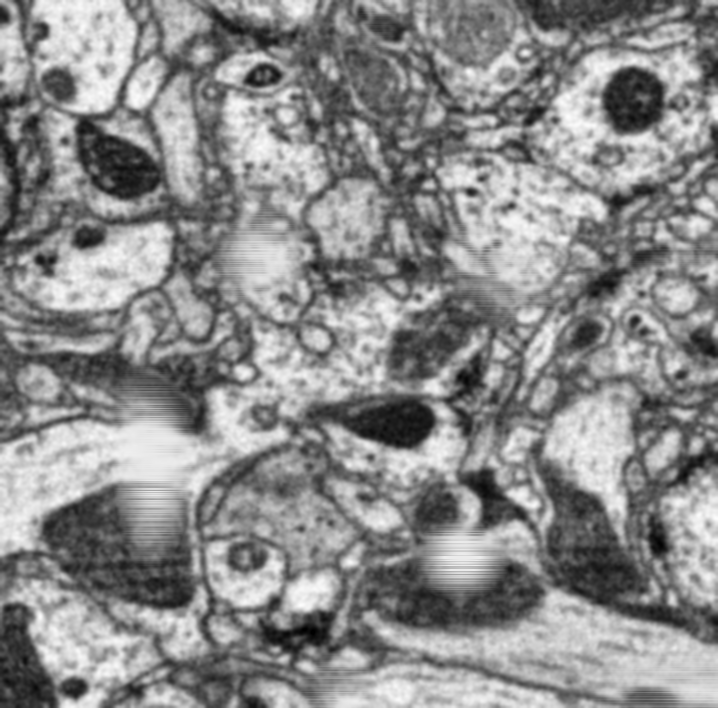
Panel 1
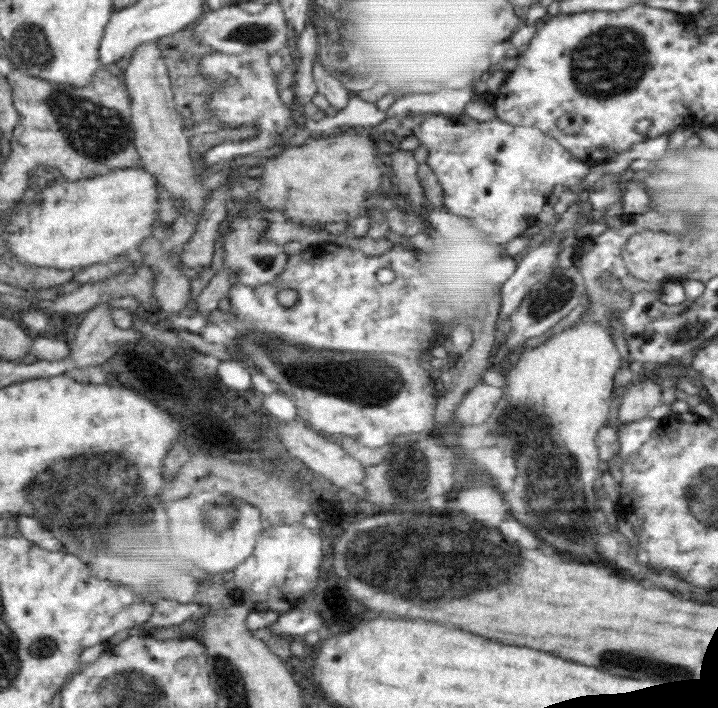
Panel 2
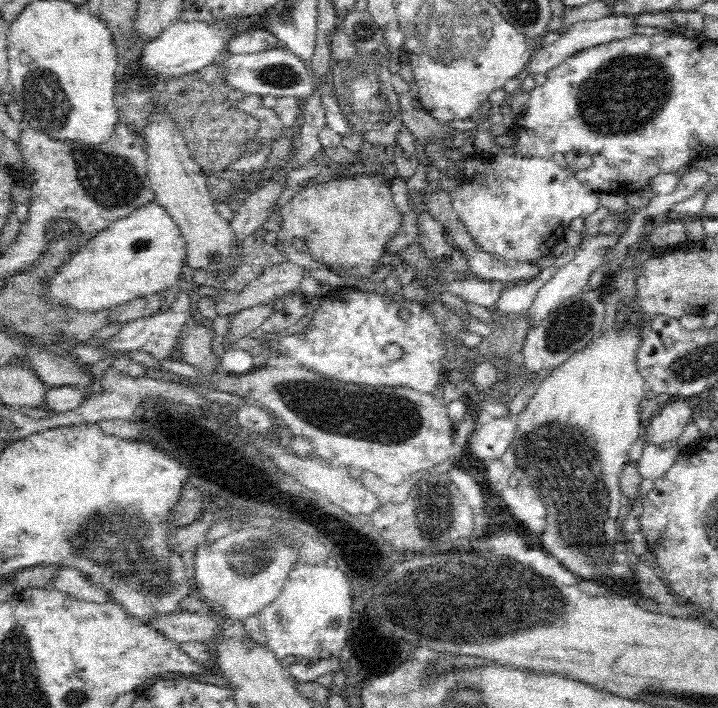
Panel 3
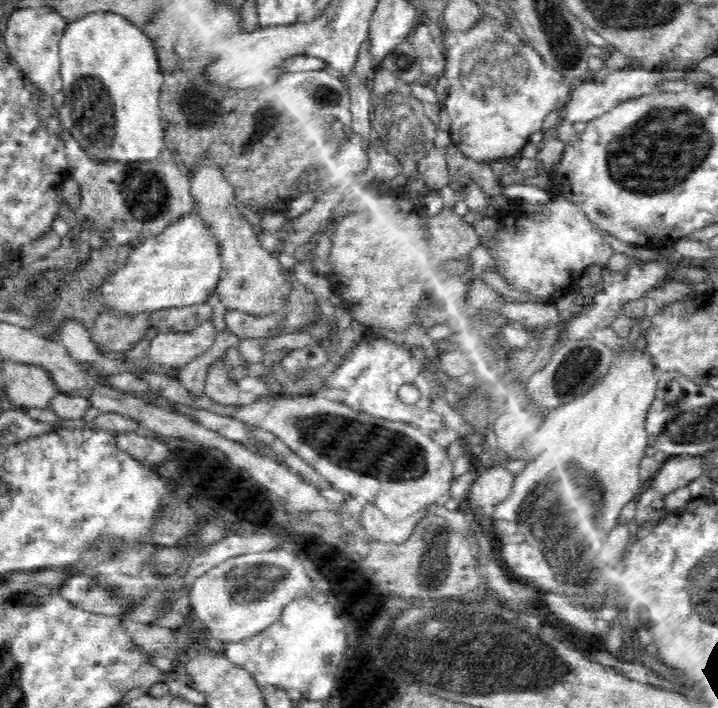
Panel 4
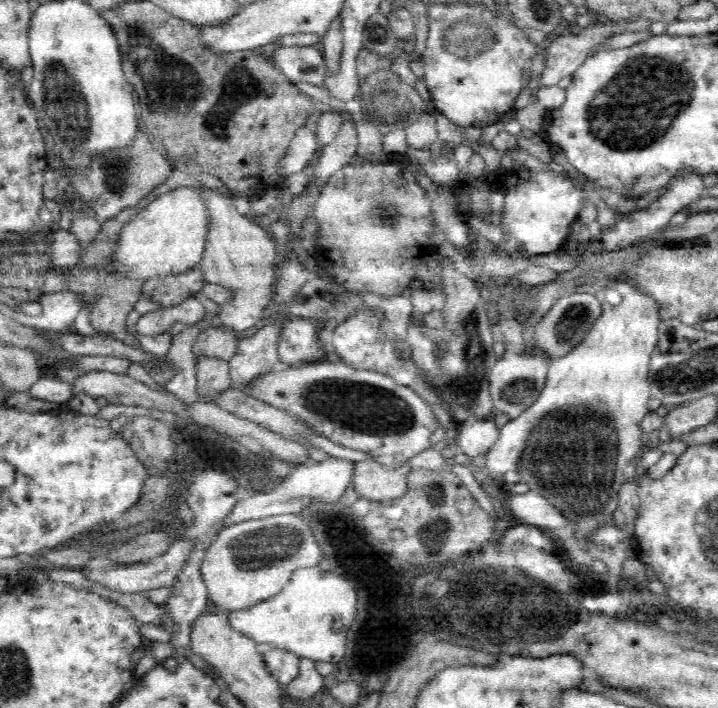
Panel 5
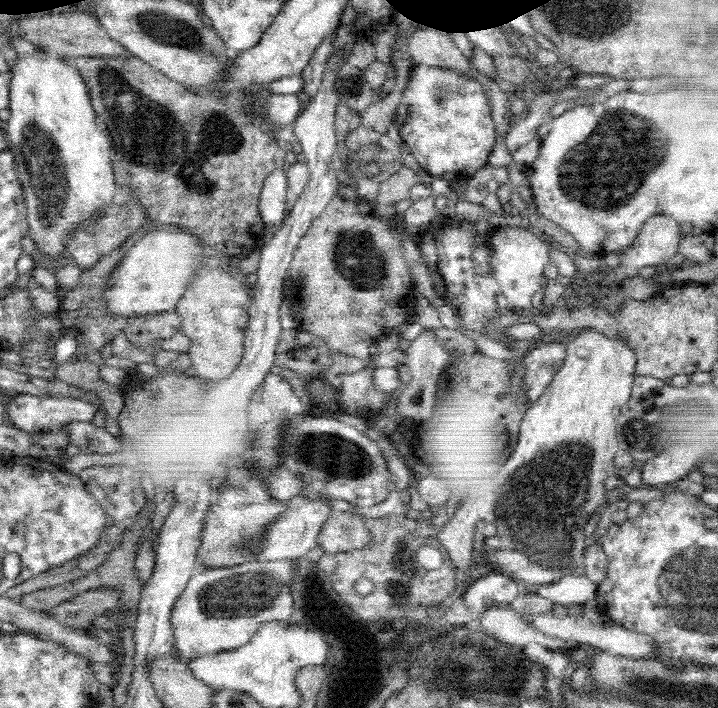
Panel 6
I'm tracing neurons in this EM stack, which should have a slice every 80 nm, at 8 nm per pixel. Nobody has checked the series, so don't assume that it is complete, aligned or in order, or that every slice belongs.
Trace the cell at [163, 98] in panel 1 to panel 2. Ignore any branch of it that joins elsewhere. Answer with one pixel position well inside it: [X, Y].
[164, 145]

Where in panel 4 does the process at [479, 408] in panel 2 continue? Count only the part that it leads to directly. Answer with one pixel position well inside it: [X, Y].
[494, 484]

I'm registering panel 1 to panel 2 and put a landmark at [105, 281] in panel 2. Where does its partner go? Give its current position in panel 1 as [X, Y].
[134, 321]

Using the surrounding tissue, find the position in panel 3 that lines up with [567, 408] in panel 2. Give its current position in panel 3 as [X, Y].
[591, 441]

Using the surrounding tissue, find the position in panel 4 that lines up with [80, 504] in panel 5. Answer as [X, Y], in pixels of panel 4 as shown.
[80, 523]

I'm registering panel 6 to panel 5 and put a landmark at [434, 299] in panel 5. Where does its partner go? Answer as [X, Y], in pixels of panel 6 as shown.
[406, 351]

